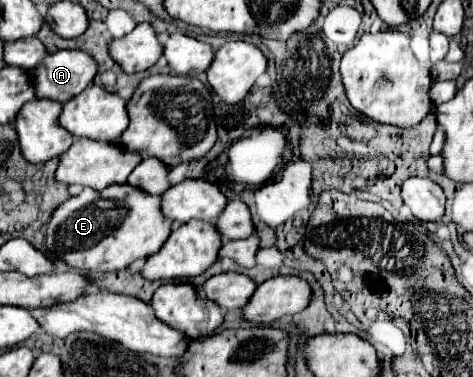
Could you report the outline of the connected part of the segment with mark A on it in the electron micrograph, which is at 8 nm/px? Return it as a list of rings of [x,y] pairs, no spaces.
[[[59,50],[55,54],[47,54],[41,66],[31,72],[37,96],[47,96],[61,104],[81,94],[95,74],[97,62],[83,50]]]

